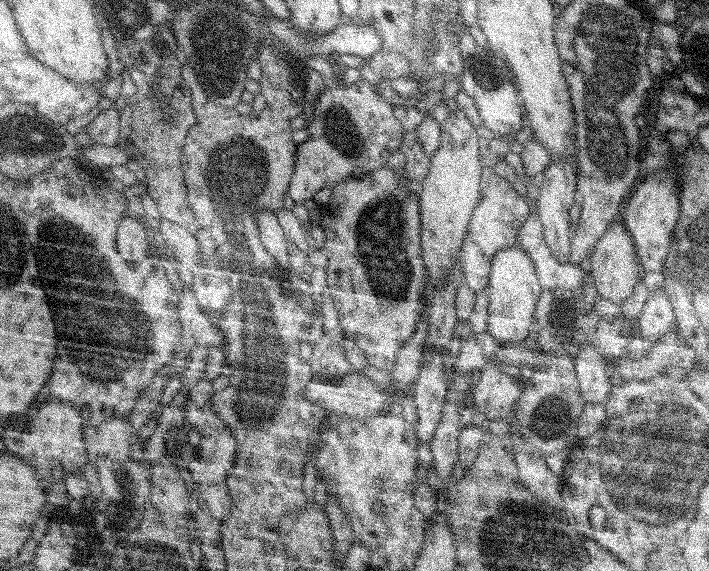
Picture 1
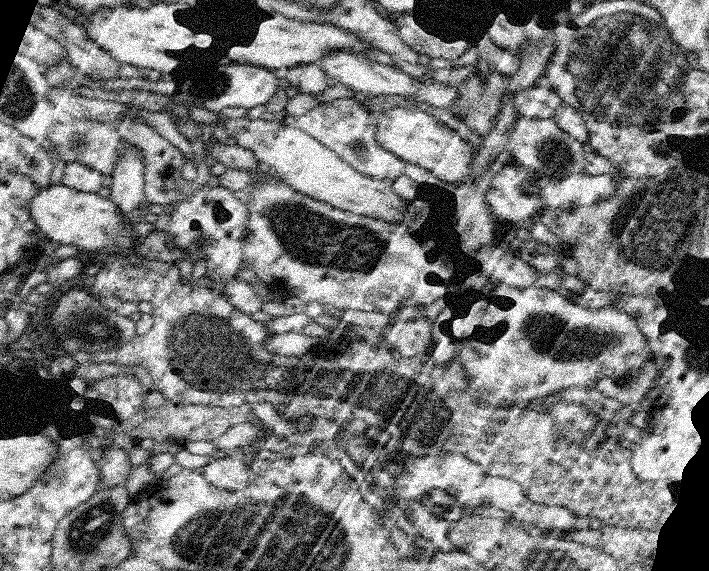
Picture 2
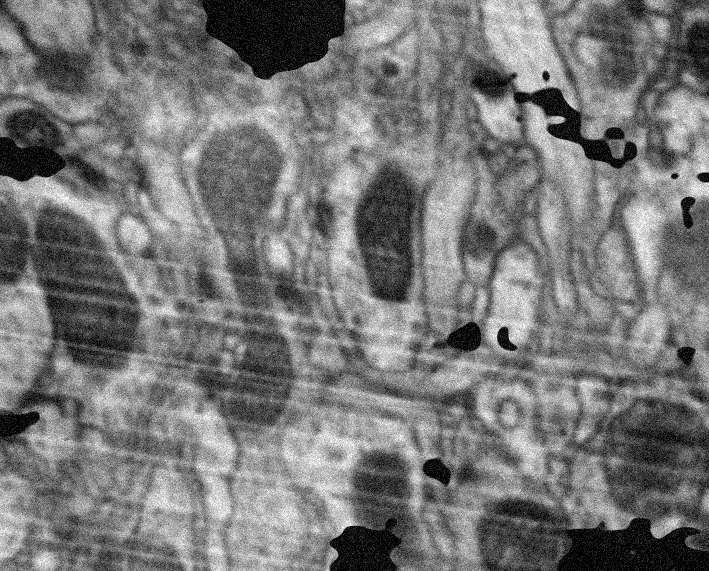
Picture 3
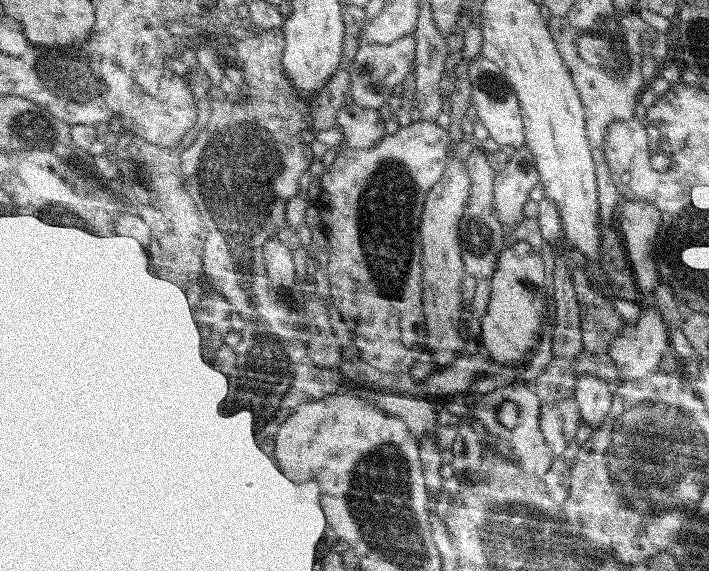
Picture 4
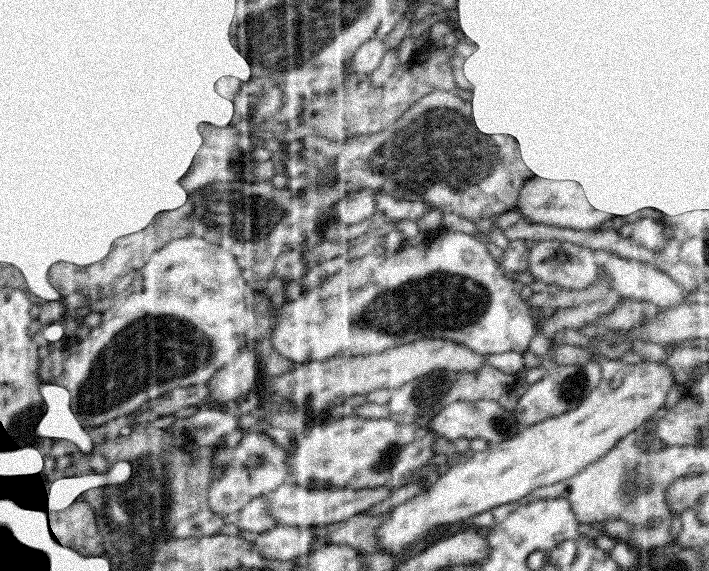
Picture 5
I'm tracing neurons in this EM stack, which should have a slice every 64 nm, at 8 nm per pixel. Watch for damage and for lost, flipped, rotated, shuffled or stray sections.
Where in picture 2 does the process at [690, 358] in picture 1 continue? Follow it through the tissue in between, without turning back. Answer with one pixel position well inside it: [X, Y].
[475, 220]

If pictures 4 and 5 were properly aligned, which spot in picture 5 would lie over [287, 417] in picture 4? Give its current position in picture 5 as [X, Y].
[212, 245]

